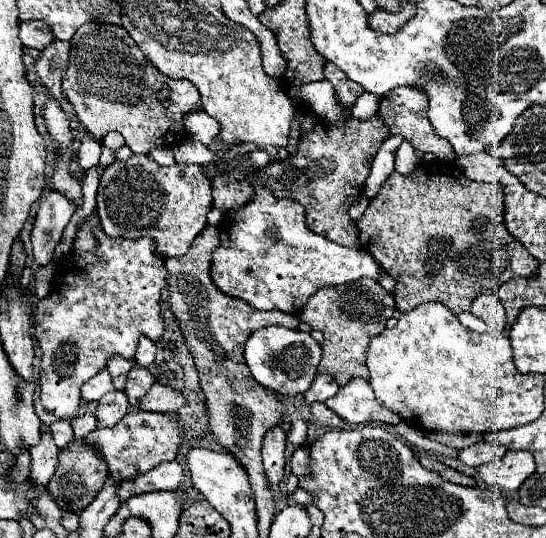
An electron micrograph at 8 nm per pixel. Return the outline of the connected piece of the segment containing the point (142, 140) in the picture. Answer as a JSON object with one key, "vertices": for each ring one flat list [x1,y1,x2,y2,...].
{"vertices":[[85,23,69,43,71,51,63,77,63,93,83,127,95,139,117,131,125,137,133,153,149,153,155,147,172,146,185,139,183,115,193,107,201,107,199,91,193,83,171,79,153,67,121,25]]}

